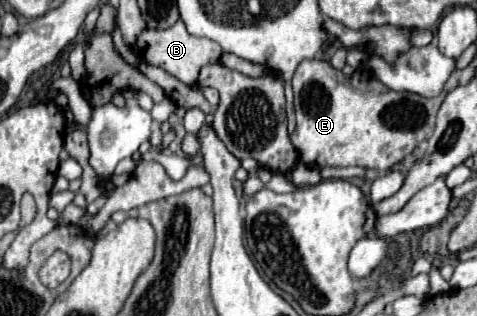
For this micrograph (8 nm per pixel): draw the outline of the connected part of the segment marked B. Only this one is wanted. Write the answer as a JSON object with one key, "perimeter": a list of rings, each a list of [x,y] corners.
{"perimeter":[[[178,20],[172,28],[166,28],[166,30],[144,30],[140,36],[138,36],[138,42],[136,42],[136,52],[142,56],[142,60],[154,64],[154,66],[160,66],[164,68],[166,72],[170,72],[172,76],[176,76],[178,80],[182,80],[184,84],[196,84],[196,76],[200,72],[200,68],[204,64],[212,64],[212,62],[218,62],[220,60],[220,54],[222,54],[222,48],[210,40],[210,38],[198,38],[198,36],[192,36],[186,28],[184,28],[184,22]]]}

